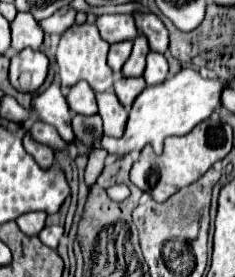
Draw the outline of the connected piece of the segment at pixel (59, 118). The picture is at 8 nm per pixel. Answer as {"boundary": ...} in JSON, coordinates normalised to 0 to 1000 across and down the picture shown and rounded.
{"boundary":[[[226,285],[226,300],[140,357],[140,401],[166,415],[166,437],[226,451],[243,473],[260,473],[260,502],[277,516],[311,516],[319,487],[302,466],[302,394],[260,336],[260,314],[243,300],[243,285]]]}

